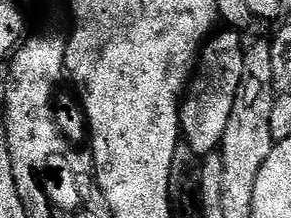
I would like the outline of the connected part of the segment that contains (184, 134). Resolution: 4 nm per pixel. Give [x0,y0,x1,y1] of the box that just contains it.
[180,29,246,157]

